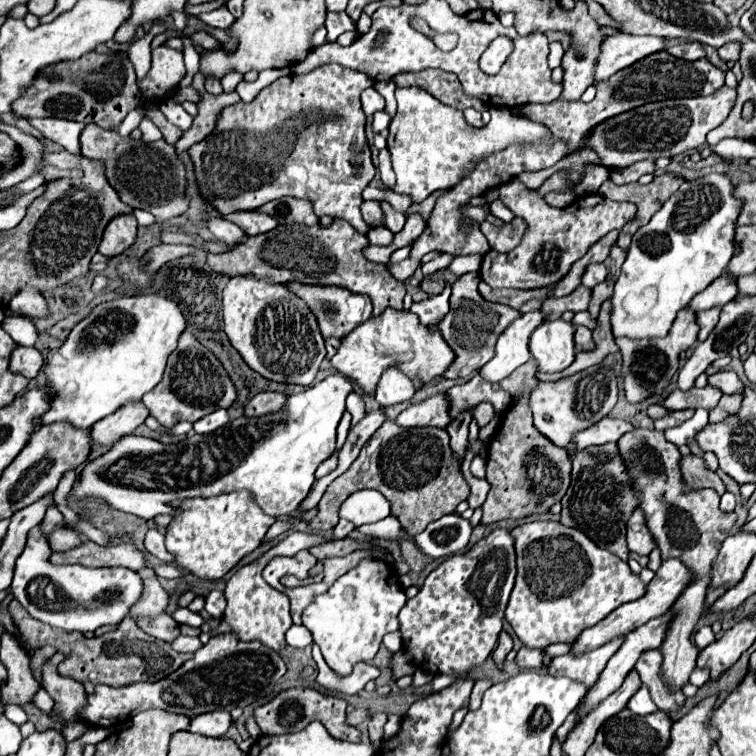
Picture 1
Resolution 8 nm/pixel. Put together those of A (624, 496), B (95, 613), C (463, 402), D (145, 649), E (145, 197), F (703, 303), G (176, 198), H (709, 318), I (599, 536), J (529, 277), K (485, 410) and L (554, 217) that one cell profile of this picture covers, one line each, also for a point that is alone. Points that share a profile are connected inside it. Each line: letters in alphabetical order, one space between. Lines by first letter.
A I
B
C
D
E G
F
H
J L
K

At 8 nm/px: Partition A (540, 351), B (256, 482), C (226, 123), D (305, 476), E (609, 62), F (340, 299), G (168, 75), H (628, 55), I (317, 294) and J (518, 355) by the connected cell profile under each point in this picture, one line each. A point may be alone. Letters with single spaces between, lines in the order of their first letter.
A
B D
C
E H
F I
G
J

